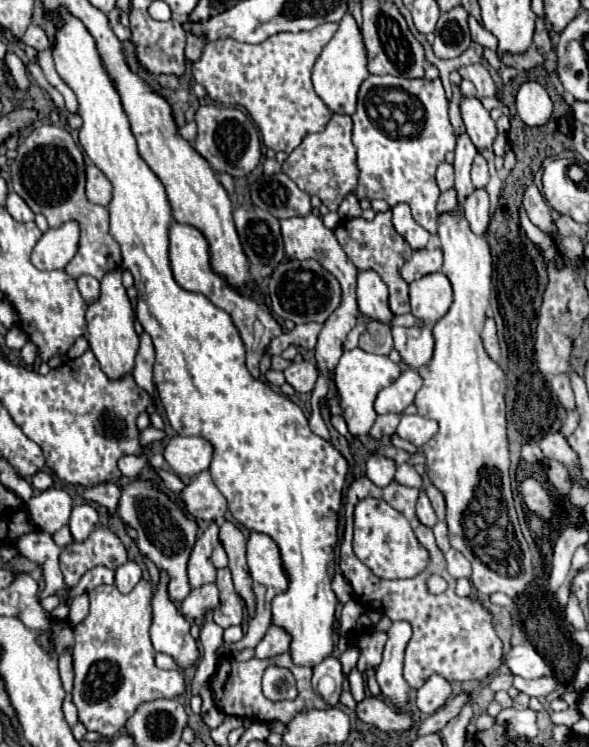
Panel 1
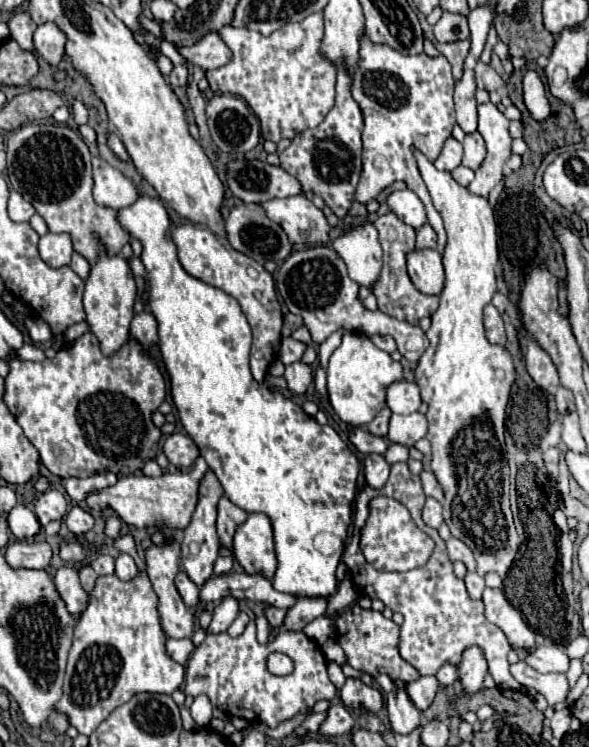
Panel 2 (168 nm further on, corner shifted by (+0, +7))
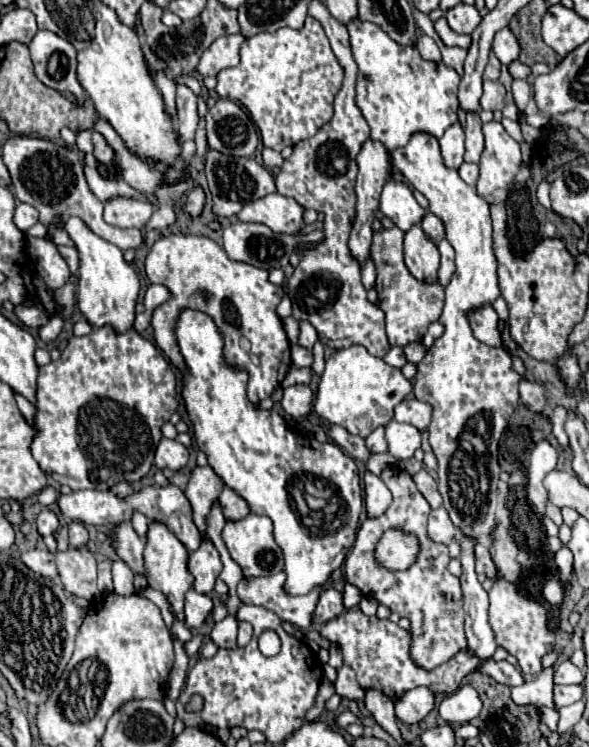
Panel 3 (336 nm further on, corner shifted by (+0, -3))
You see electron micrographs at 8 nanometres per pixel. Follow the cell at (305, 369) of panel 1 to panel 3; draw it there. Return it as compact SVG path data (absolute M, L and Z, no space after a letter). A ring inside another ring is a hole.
M292 385L284 389L284 397L282 397L282 409L292 415L294 419L298 417L306 417L312 409L312 391L308 385Z

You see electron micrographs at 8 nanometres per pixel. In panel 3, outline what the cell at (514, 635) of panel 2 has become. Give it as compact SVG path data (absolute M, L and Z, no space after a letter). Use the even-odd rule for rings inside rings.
M478 543L474 547L474 559L476 559L476 571L486 573L496 581L498 601L490 603L490 609L488 609L488 623L496 635L496 643L518 659L518 665L526 675L538 673L542 669L542 657L550 653L554 647L554 633L546 627L546 609L534 599L528 599L524 593L520 593L514 583L508 583L506 579L496 575L496 565L486 545Z

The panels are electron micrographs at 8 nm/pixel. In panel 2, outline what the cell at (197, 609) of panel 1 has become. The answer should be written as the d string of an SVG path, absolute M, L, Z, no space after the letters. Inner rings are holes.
M230 573L230 575L218 575L210 577L200 587L200 599L204 603L214 601L218 603L224 597L236 597L236 599L250 599L250 601L262 601L274 607L290 609L298 597L290 597L290 593L278 593L272 587L272 581L266 579L262 573L250 575L250 573Z

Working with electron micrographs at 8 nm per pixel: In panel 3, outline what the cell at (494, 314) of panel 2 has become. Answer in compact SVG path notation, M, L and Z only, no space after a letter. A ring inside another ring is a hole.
M482 307L470 315L470 327L474 337L488 347L502 347L502 337L498 331L498 315L492 307Z

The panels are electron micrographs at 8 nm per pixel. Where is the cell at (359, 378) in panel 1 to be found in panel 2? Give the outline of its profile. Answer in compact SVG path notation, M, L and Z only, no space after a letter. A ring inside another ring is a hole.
M346 333L342 337L342 345L330 355L328 361L328 401L336 415L352 425L362 427L368 425L380 409L386 407L386 389L402 379L402 365L394 361L386 351L378 349L366 335L362 333Z

